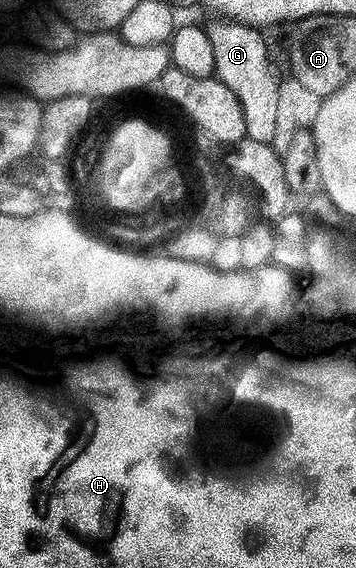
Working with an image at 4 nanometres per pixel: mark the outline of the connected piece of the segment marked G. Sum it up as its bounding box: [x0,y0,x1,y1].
[207,19,282,142]

